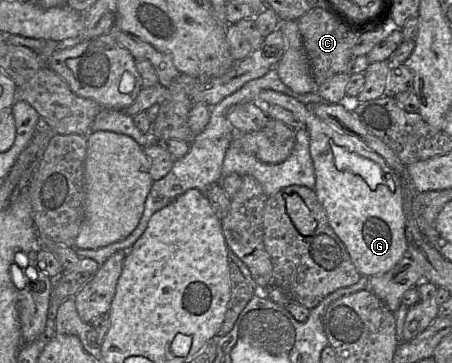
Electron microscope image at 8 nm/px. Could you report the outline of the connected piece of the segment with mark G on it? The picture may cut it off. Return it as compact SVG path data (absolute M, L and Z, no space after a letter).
M263 90L258 96L261 106L278 105L296 114L305 124L310 137L310 155L315 171L315 193L322 204L328 222L345 245L357 271L366 277L384 274L392 270L407 254L405 237L406 214L404 211L404 184L401 177L389 167L385 159L365 146L361 141L339 132L330 124L317 117L311 106L273 90Z

